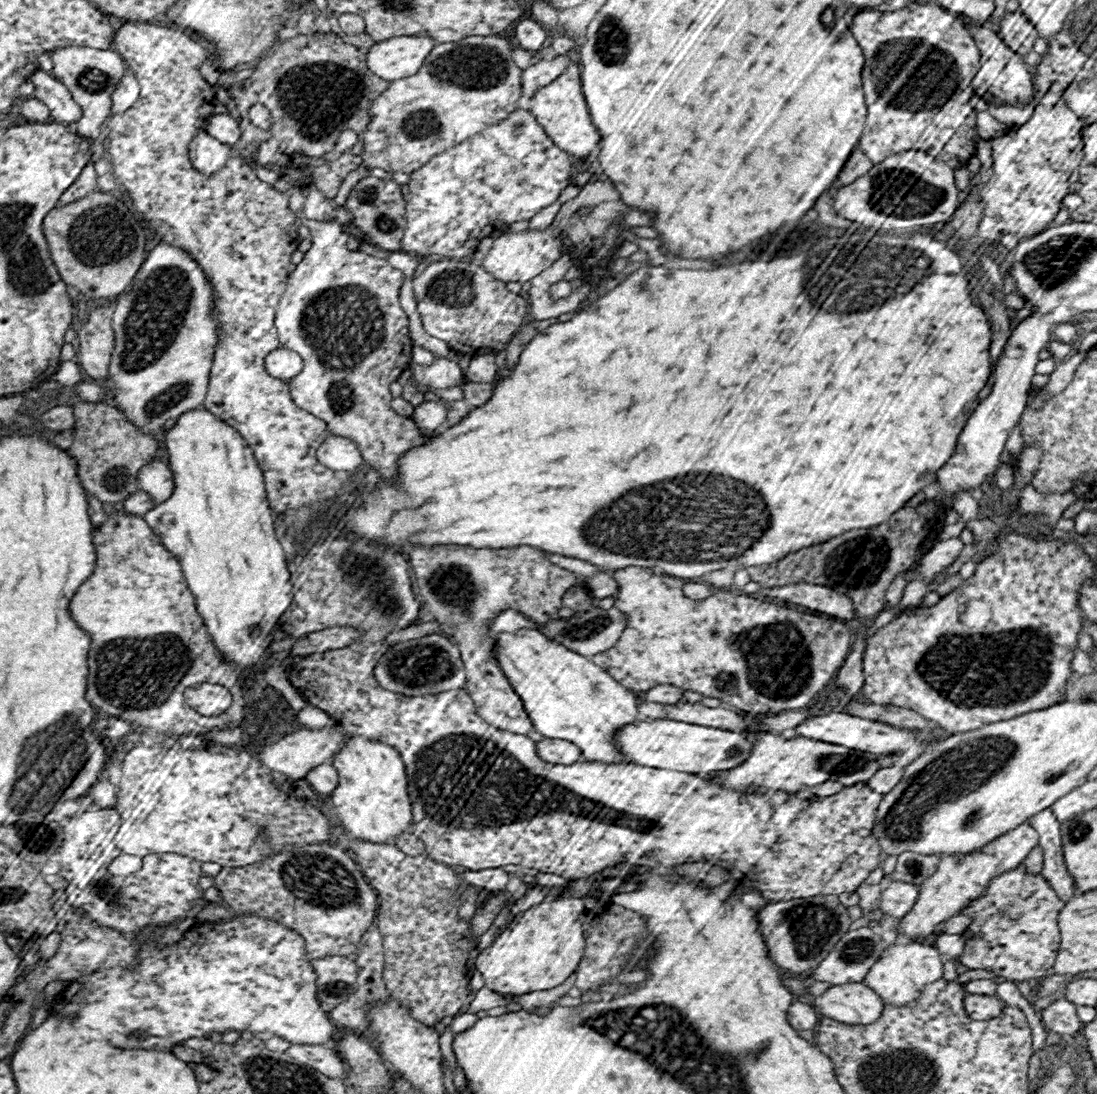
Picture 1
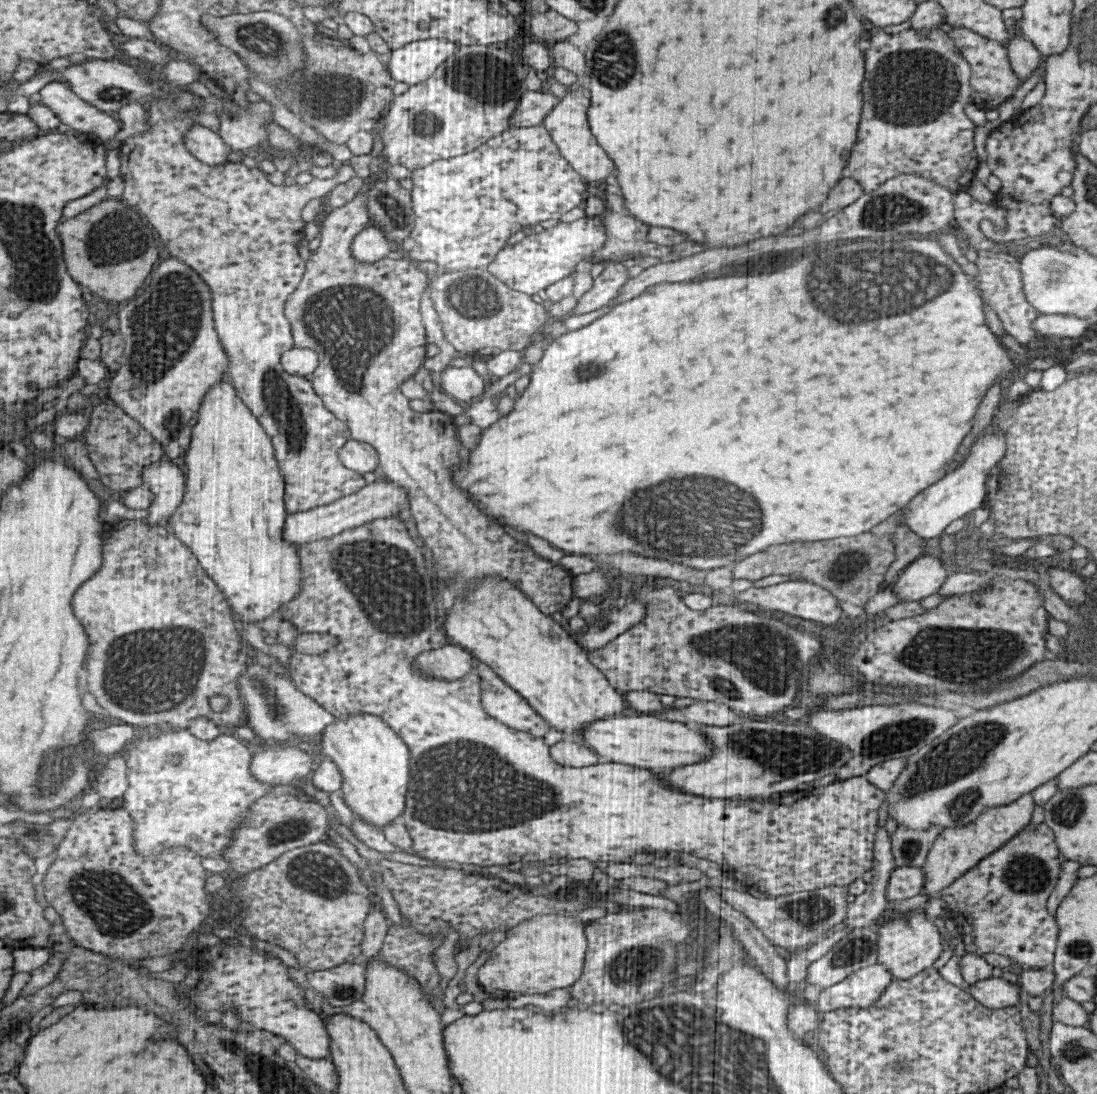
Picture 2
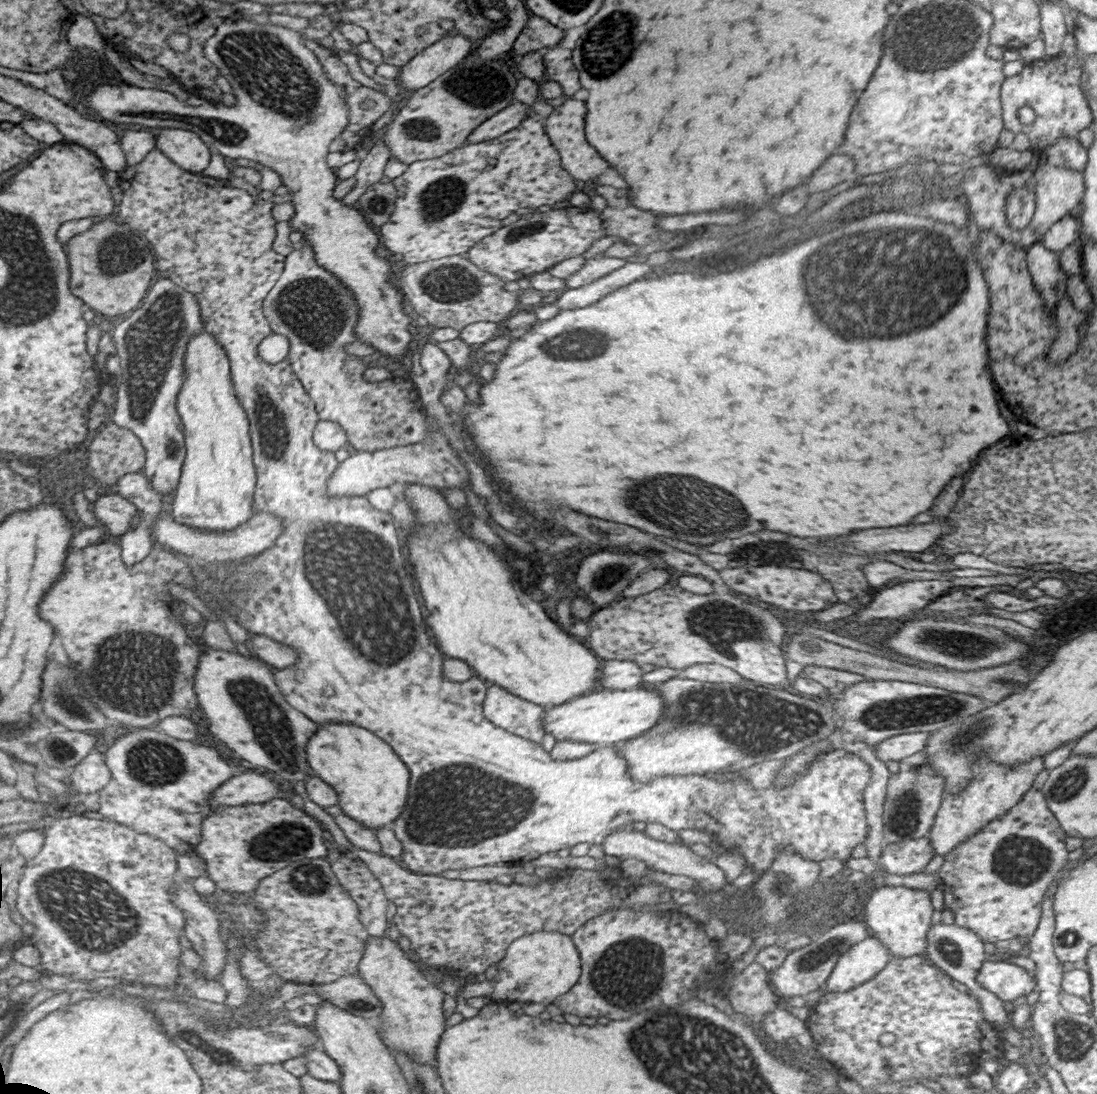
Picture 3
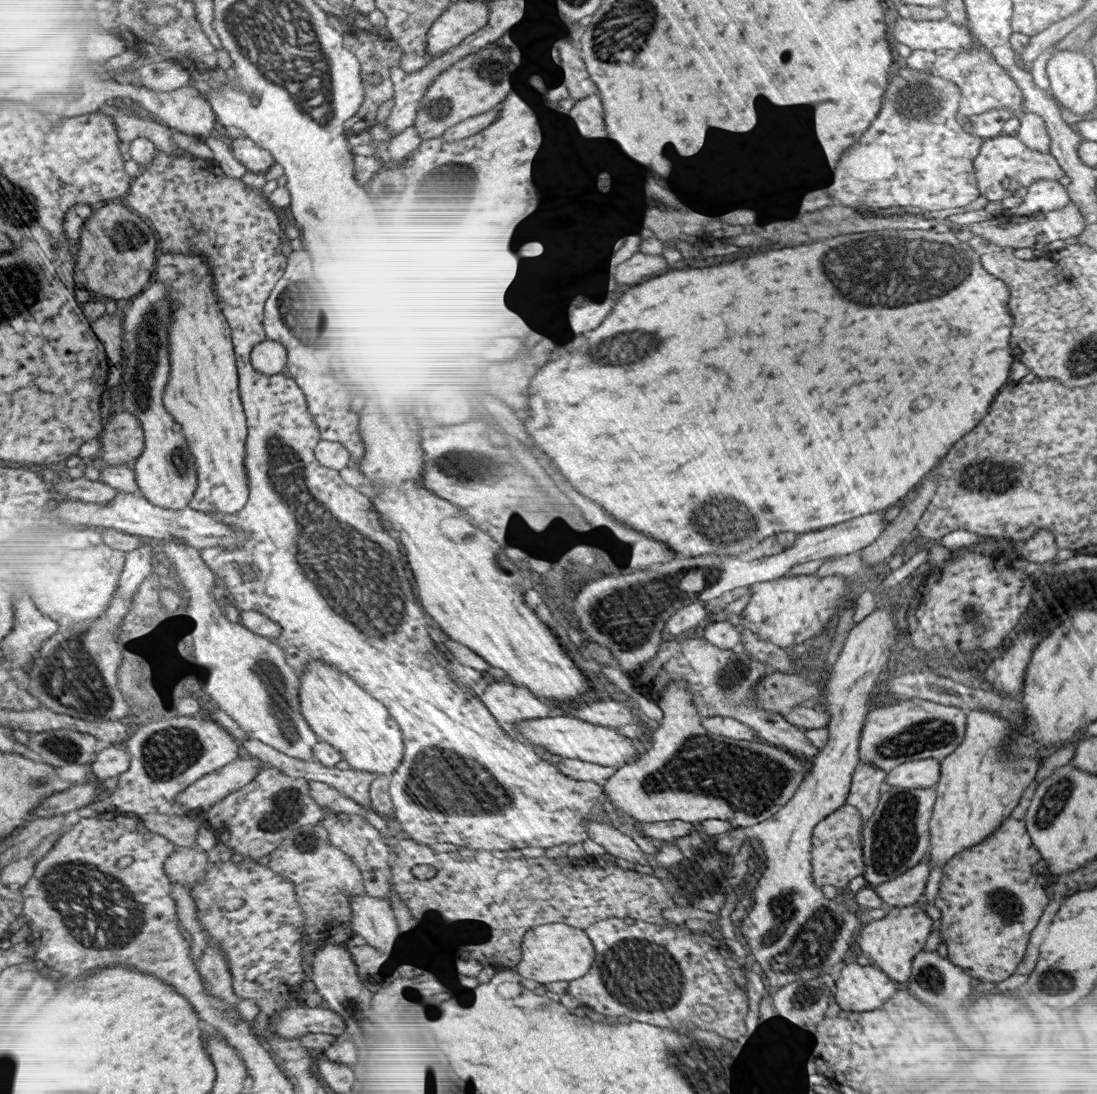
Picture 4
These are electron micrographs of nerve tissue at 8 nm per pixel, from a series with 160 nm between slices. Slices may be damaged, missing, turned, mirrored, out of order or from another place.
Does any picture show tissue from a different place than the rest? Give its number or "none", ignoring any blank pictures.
none

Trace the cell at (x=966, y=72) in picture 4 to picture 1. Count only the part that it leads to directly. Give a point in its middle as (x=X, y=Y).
(x=1002, y=79)

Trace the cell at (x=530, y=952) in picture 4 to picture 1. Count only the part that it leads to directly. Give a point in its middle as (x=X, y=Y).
(x=542, y=947)

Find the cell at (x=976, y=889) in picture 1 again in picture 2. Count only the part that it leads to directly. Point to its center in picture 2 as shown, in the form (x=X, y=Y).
(x=954, y=851)

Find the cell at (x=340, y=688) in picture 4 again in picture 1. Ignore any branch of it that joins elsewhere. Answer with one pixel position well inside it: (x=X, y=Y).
(x=371, y=798)

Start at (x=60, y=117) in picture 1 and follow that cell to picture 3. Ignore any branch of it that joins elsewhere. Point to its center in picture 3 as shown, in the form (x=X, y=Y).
(x=101, y=139)

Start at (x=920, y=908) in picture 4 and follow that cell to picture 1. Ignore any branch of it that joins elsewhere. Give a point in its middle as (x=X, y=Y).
(x=904, y=968)

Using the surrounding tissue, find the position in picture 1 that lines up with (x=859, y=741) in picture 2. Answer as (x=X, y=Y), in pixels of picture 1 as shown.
(x=866, y=749)

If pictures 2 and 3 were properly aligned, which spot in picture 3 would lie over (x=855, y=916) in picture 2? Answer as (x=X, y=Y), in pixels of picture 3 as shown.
(x=848, y=902)

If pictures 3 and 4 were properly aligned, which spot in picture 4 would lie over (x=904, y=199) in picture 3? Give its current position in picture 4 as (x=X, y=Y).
(x=899, y=225)

